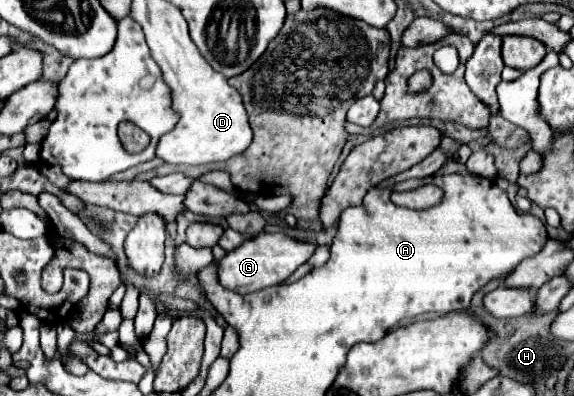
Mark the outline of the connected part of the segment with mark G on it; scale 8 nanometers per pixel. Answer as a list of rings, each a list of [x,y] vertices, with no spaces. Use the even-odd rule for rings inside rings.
[[[260,233],[256,239],[246,239],[240,247],[232,249],[218,261],[218,281],[226,289],[236,293],[252,293],[272,285],[280,285],[288,275],[292,275],[302,263],[314,253],[314,245],[294,241],[282,233]]]

